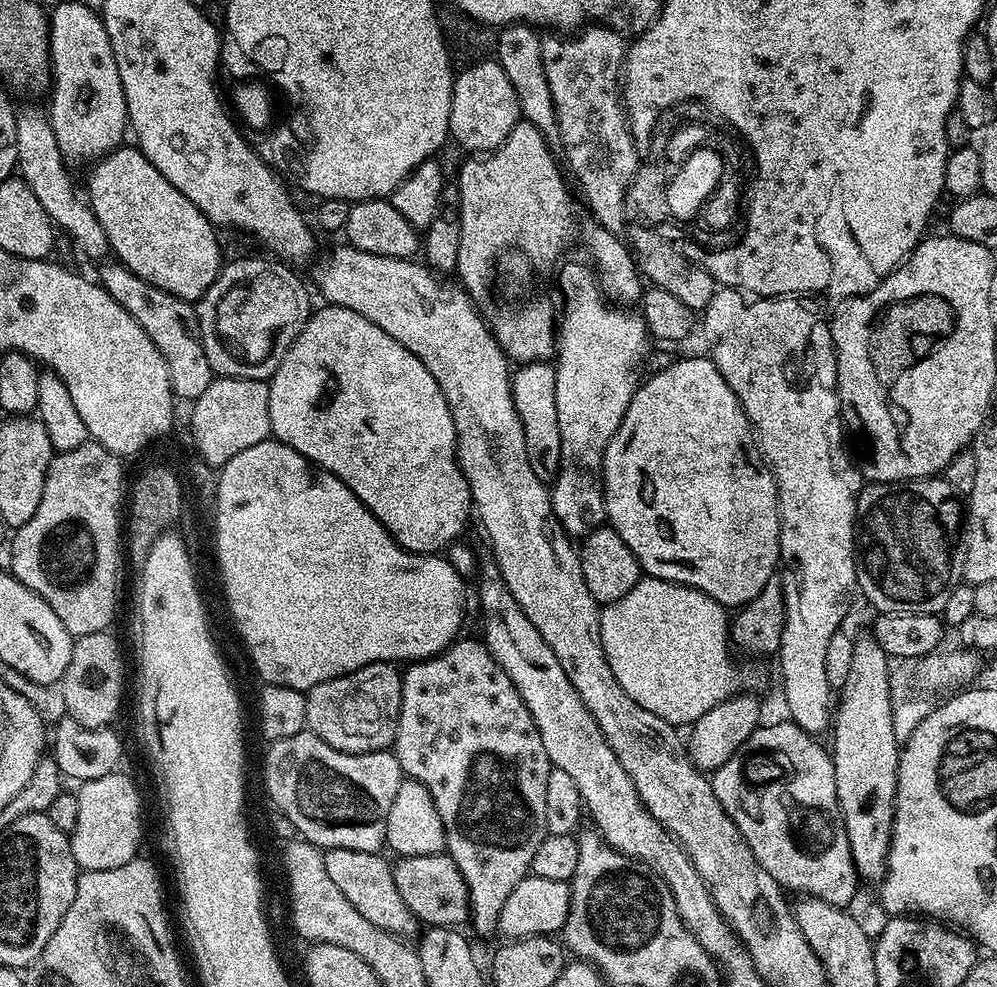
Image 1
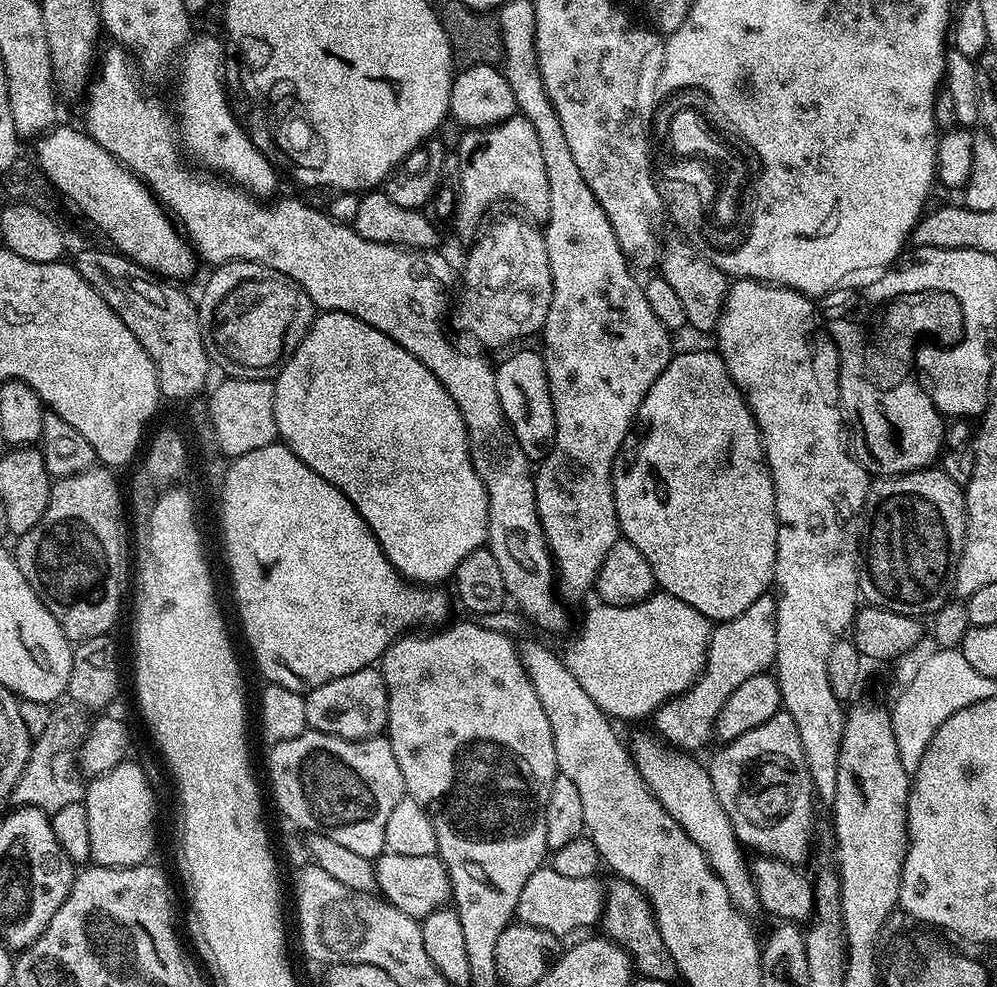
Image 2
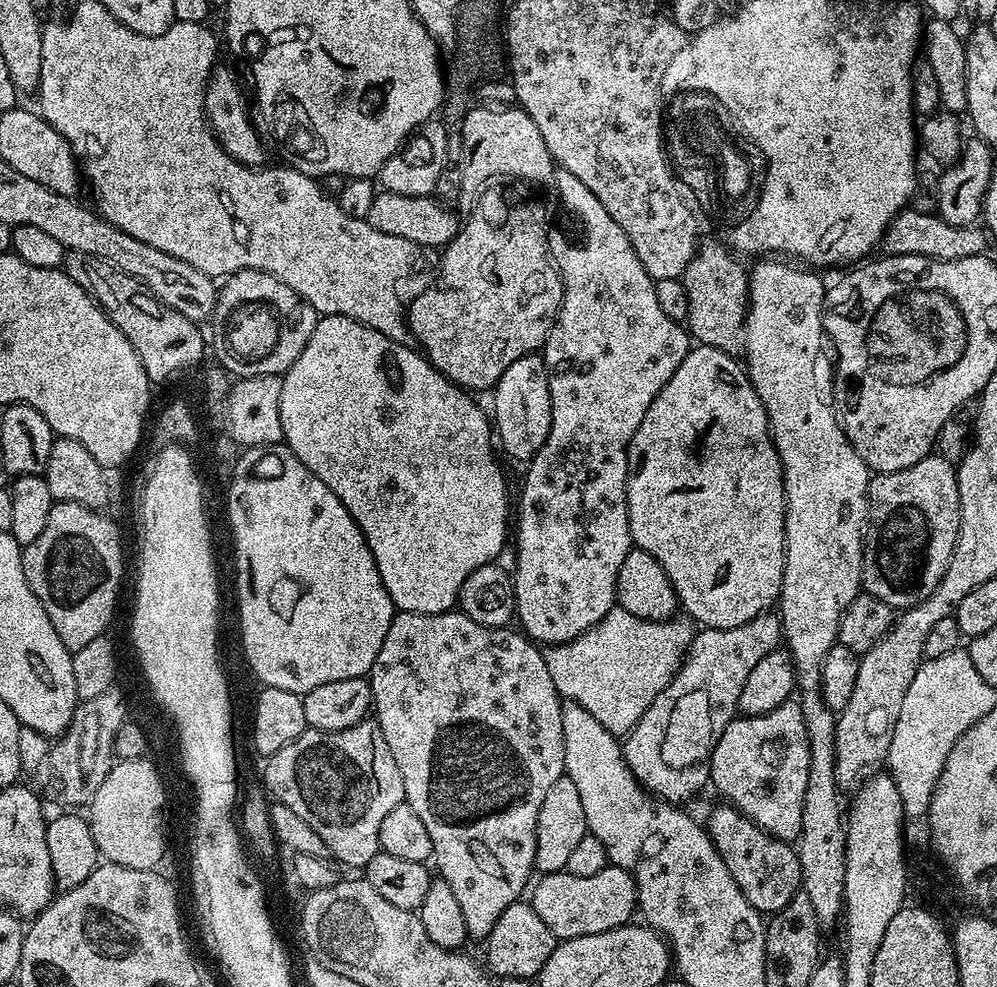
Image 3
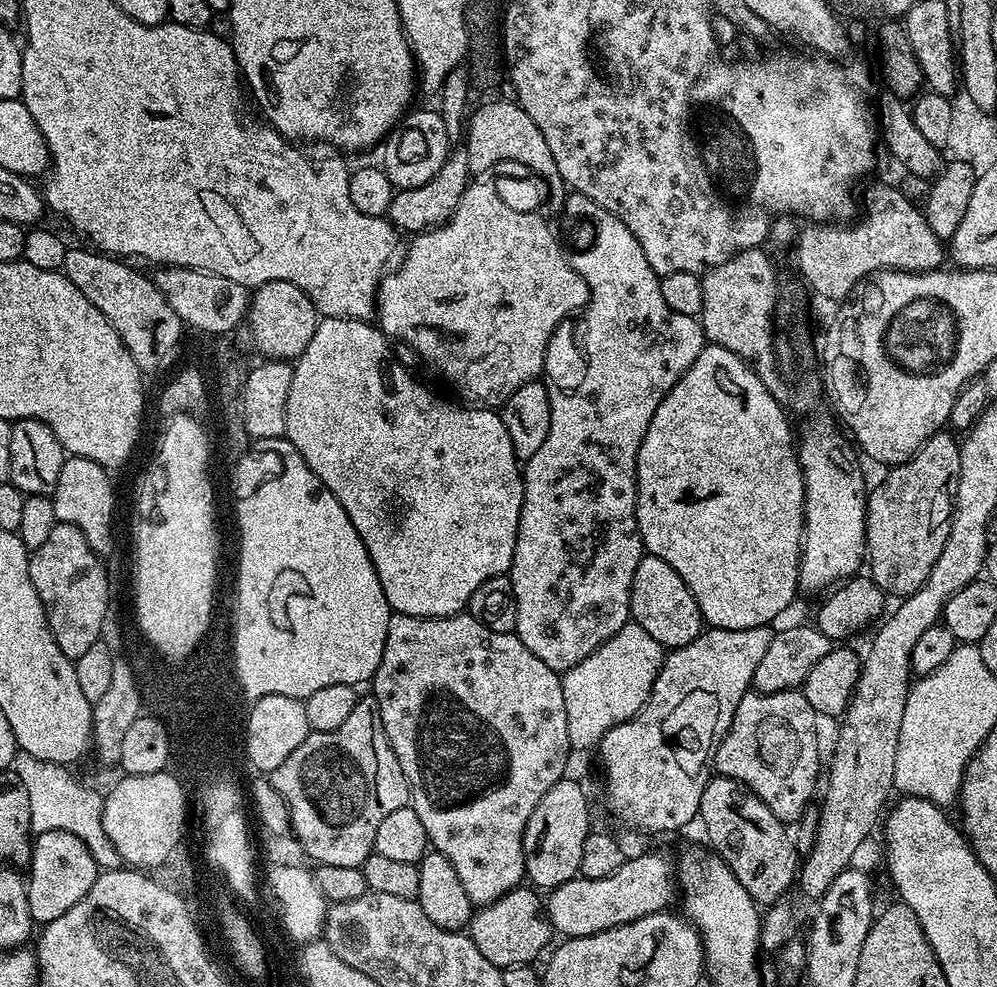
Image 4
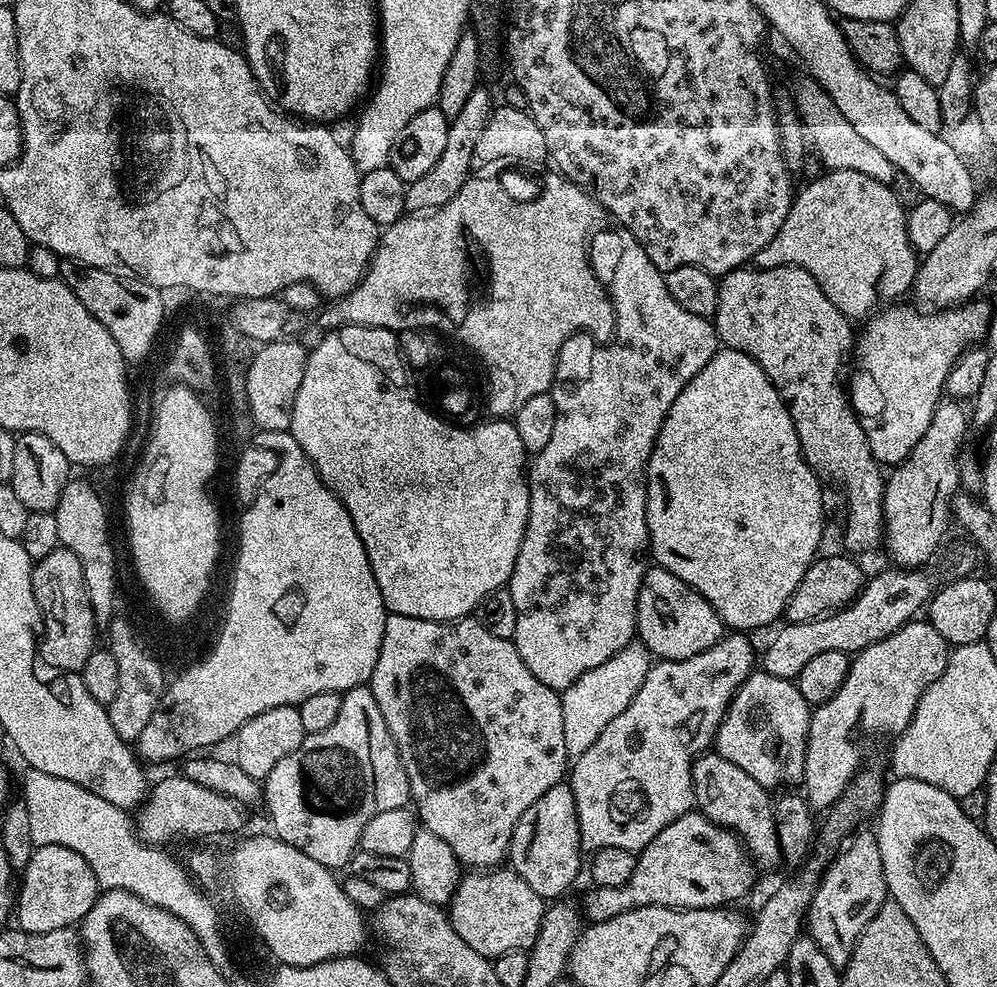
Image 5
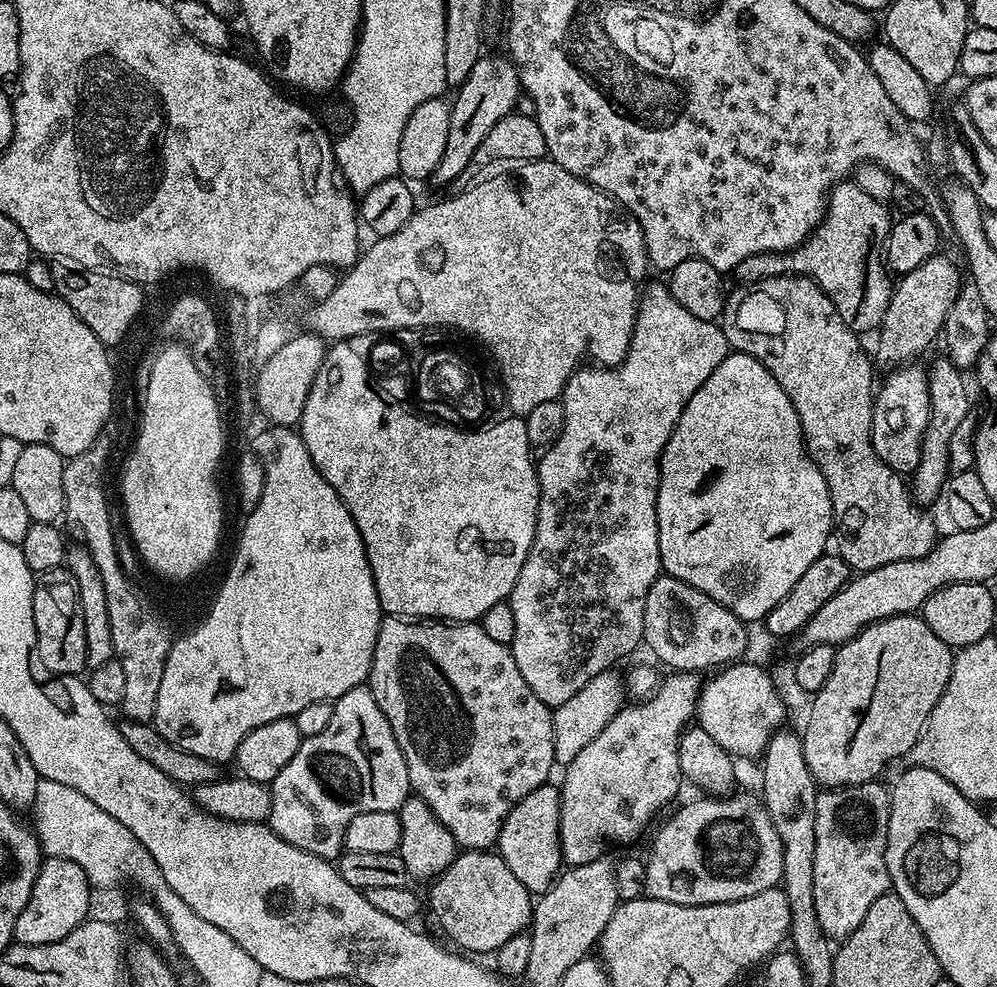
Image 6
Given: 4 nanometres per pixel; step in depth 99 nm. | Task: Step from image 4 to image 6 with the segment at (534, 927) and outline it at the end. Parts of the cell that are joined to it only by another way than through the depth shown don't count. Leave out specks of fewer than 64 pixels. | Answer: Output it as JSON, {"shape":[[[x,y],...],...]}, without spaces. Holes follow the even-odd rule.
{"shape":[[[464,850],[441,876],[431,881],[428,904],[440,928],[457,949],[468,954],[495,954],[502,942],[531,925],[534,896],[514,878],[510,866],[492,850]]]}

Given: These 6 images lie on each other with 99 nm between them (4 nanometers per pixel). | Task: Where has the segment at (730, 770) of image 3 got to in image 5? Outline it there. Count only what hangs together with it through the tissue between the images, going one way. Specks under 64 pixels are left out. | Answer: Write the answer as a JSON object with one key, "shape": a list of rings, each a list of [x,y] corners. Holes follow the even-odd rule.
{"shape":[[[754,670],[742,682],[742,686],[734,694],[728,712],[720,729],[716,732],[714,741],[715,751],[720,753],[726,762],[734,762],[734,766],[742,766],[754,782],[769,790],[783,789],[783,784],[799,785],[804,779],[804,763],[806,762],[806,748],[808,746],[808,731],[812,721],[813,709],[802,698],[796,683],[782,678],[774,678],[774,674],[763,670]]]}

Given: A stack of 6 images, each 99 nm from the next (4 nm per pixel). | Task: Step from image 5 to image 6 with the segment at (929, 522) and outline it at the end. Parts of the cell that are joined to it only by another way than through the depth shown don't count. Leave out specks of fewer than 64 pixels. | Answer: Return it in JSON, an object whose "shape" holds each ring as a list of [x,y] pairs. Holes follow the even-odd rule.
{"shape":[[[947,358],[936,360],[927,365],[928,393],[930,394],[930,410],[928,411],[928,425],[924,431],[924,441],[920,443],[920,457],[918,466],[910,473],[910,491],[912,499],[921,506],[929,506],[936,499],[941,499],[949,481],[948,459],[950,458],[950,438],[962,418],[970,414],[968,408],[968,388],[964,385],[965,373],[954,366],[954,362]]]}

